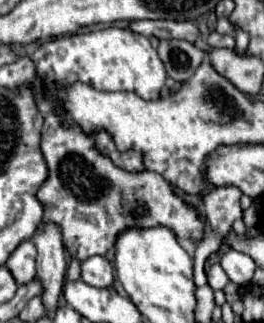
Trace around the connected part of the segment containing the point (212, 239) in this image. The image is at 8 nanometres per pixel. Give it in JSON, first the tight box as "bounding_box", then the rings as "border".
{"bounding_box":[193,186,243,287],"border":[[[233,186],[211,188],[203,196],[203,214],[209,220],[209,232],[207,238],[195,250],[193,276],[197,287],[207,284],[205,263],[209,254],[223,246],[223,240],[231,232],[233,222],[243,218],[239,198],[241,198],[241,190]]]}

